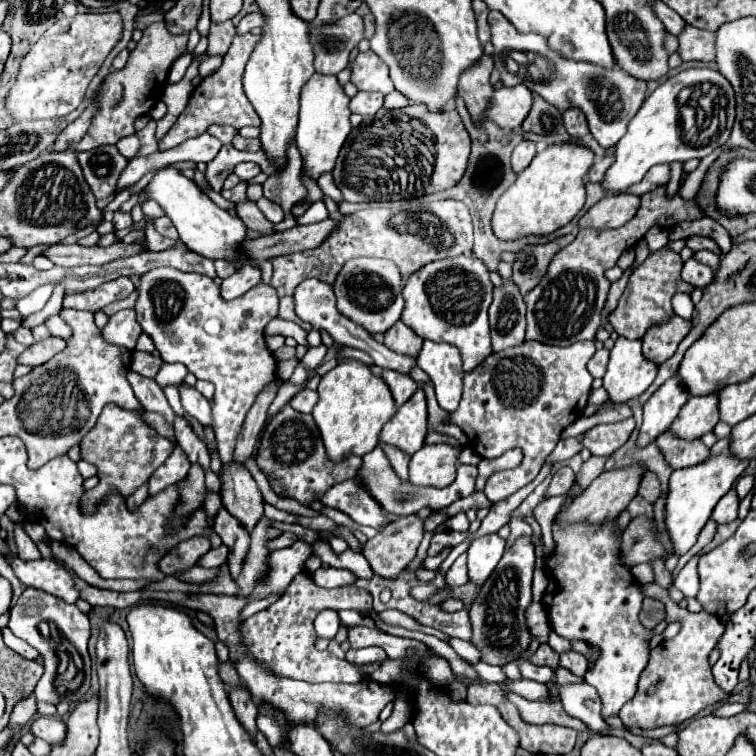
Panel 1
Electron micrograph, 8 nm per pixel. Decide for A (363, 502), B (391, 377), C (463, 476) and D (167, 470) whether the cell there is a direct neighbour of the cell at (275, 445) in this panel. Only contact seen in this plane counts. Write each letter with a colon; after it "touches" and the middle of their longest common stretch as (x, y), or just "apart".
A: touches (333, 484)
B: apart
C: touches (359, 466)
D: apart

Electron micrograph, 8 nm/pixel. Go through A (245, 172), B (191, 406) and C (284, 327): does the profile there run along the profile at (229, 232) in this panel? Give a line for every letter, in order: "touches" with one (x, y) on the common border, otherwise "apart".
A: apart
B: apart
C: apart

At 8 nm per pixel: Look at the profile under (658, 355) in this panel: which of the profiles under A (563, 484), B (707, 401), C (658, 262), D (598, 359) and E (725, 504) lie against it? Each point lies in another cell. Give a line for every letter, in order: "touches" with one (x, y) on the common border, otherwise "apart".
A: apart
B: apart
C: touches (658, 325)
D: apart
E: apart

